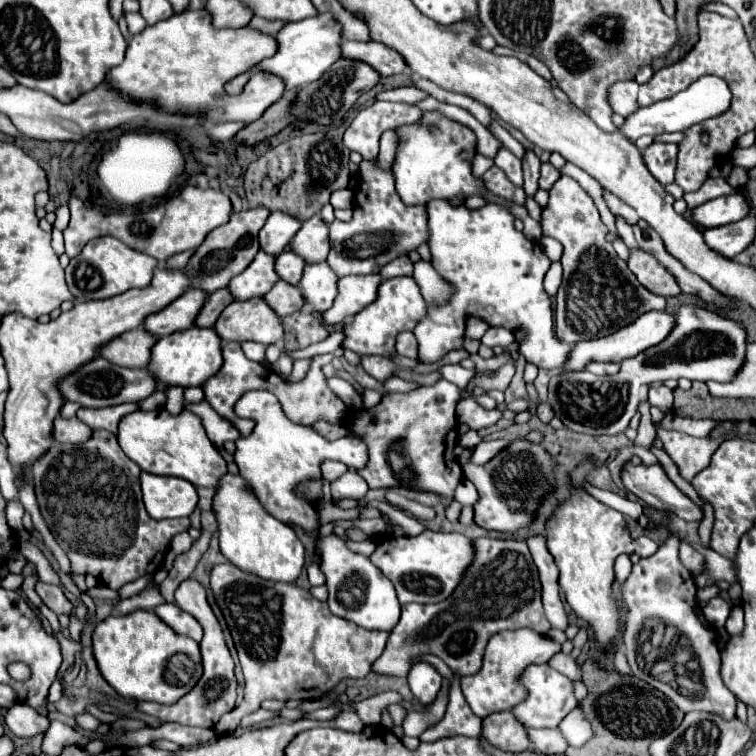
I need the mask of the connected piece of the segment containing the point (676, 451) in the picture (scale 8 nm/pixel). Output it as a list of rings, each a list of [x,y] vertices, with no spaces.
[[[663,433],[663,449],[669,453],[669,457],[675,461],[675,465],[679,467],[679,473],[683,479],[691,481],[697,473],[703,471],[703,467],[709,465],[711,455],[715,453],[715,449],[719,447],[721,441],[731,439],[733,435],[727,437],[719,437],[719,439],[697,439],[697,437],[689,437],[687,439],[679,433]]]

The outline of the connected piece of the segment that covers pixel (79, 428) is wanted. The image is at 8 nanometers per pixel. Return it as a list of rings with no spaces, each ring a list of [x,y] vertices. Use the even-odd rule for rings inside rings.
[[[77,417],[73,419],[55,419],[53,425],[53,439],[57,443],[73,443],[73,445],[81,445],[91,437],[91,429],[81,423]]]

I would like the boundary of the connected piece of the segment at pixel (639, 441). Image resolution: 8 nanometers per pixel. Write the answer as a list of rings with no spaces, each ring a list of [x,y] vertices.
[[[641,403],[639,405],[639,413],[641,413],[641,423],[639,423],[639,431],[637,431],[635,445],[645,447],[645,449],[651,449],[653,439],[657,437],[657,433],[655,433],[651,415],[649,415],[649,403]]]

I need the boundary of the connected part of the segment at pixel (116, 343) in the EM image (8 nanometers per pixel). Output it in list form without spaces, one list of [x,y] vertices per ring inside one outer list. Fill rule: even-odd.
[[[143,329],[127,331],[121,337],[115,337],[107,345],[103,345],[99,349],[99,357],[111,361],[113,365],[143,369],[149,363],[149,353],[155,341],[157,337],[147,331],[143,333]]]

